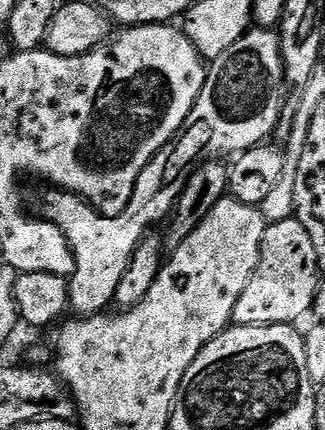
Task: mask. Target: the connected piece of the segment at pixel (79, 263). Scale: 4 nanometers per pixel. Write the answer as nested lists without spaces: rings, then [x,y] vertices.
[[[253,28],[248,31],[247,34],[242,36],[242,40],[238,40],[238,44],[233,44],[231,48],[226,48],[226,52],[222,56],[218,56],[214,59],[211,65],[208,66],[208,78],[204,82],[202,92],[198,96],[198,100],[194,104],[194,108],[190,112],[190,116],[184,121],[184,126],[177,132],[176,136],[169,140],[164,147],[157,152],[157,154],[150,160],[150,164],[146,164],[146,168],[142,168],[142,176],[138,176],[138,184],[136,185],[136,191],[132,194],[130,204],[126,204],[126,208],[120,214],[102,214],[96,209],[92,203],[81,198],[78,194],[71,194],[68,190],[61,190],[59,188],[44,188],[40,195],[36,198],[36,210],[35,213],[39,217],[43,218],[46,222],[52,222],[59,228],[60,231],[66,236],[66,240],[70,244],[72,254],[76,257],[76,271],[70,275],[70,285],[68,287],[68,304],[71,309],[75,311],[77,315],[87,316],[90,314],[99,314],[107,311],[109,307],[113,305],[116,293],[118,292],[118,284],[122,284],[122,276],[126,272],[126,268],[130,264],[130,260],[134,256],[134,252],[138,248],[140,241],[149,233],[148,226],[156,226],[159,222],[167,223],[170,215],[175,211],[177,202],[180,201],[180,197],[183,194],[183,190],[186,188],[188,181],[193,173],[195,173],[197,167],[201,165],[202,159],[205,156],[211,156],[213,159],[220,160],[225,156],[223,154],[229,154],[229,156],[235,156],[237,154],[243,154],[244,151],[254,148],[255,146],[267,143],[269,139],[275,135],[276,125],[280,123],[280,118],[286,112],[286,106],[284,101],[288,98],[290,93],[290,87],[288,85],[288,77],[284,71],[284,53],[280,47],[280,36],[275,29],[272,28]]]

